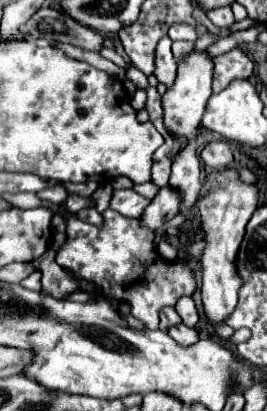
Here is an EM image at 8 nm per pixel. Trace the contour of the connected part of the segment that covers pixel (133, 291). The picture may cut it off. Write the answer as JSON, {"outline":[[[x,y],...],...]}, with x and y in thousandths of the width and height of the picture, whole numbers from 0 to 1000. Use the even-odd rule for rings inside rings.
{"outline":[[[221,499],[213,518],[251,543],[251,582],[213,611],[213,640],[281,674],[348,689],[371,718],[483,737],[491,766],[536,781],[551,800],[588,800],[596,757],[610,747],[655,747],[678,723],[715,723],[730,713],[730,659],[678,625],[655,635],[610,630],[588,616],[581,567],[521,533],[483,533],[401,509],[386,518],[386,547],[371,552],[303,538],[281,518],[251,513],[243,499]]]}

